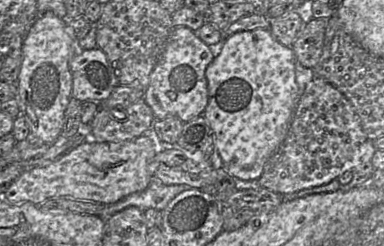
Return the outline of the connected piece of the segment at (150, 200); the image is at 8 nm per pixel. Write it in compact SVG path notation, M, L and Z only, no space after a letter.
M153 179L144 191L104 205L100 217L106 221L113 214L131 206L138 207L143 212L149 208L163 211L174 197L190 188L188 185L164 185L160 180Z

